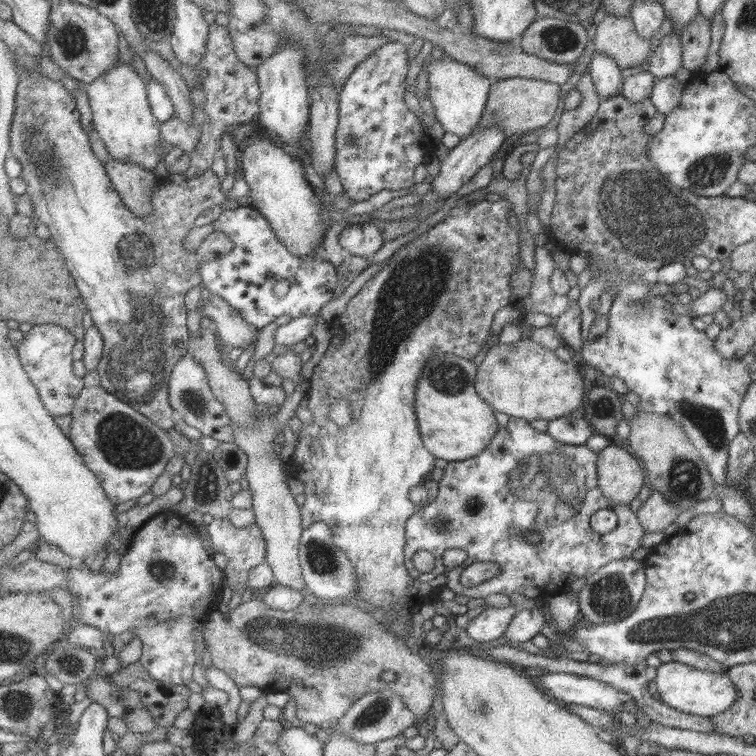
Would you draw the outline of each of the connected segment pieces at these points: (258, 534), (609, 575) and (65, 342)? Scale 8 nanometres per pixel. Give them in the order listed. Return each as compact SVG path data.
M215 519L209 526L209 533L215 550L228 557L226 567L228 582L232 589L249 585L249 577L256 568L267 562L268 542L265 532L256 523L247 528L239 528L231 519Z
M620 558L601 566L594 574L586 577L587 584L578 596L580 612L592 623L613 623L628 617L643 596L647 580L643 561Z
M52 323L35 325L27 336L18 346L19 352L46 406L55 417L71 415L76 410L78 397L86 389L85 377L81 378L74 370L75 348L79 341L77 335L65 326Z

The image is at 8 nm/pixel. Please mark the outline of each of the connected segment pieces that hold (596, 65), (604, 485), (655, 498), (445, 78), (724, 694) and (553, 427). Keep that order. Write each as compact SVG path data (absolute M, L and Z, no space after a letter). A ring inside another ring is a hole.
M600 53L594 54L588 67L600 98L610 98L621 94L620 90L622 90L622 83L624 83L623 70L610 56Z
M614 443L598 453L596 478L603 496L615 504L628 506L647 484L638 458Z
M654 490L651 493L650 498L636 512L636 517L644 532L663 532L674 523L680 513L680 508L667 502L661 493Z
M446 55L443 61L430 60L428 75L430 88L428 93L436 109L436 117L445 131L457 134L460 139L472 134L480 126L483 115L486 114L486 102L489 100L490 86L493 80L481 75L472 67L454 61Z
M671 661L662 663L657 668L655 682L662 703L698 716L711 717L724 713L738 698L738 691L726 670L722 672L698 670L681 662Z
M578 413L566 414L548 421L547 432L556 440L568 444L586 444L592 436L593 426Z

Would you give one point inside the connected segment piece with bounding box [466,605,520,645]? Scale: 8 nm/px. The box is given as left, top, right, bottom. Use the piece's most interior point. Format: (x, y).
(492, 623)

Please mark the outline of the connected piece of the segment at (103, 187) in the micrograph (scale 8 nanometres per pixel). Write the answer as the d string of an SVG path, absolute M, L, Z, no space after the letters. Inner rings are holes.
M24 72L24 74L21 75L20 90L19 90L17 101L18 101L17 114L15 117L15 124L13 125L13 132L12 132L12 136L13 136L12 155L15 155L16 157L18 157L22 161L22 164L24 164L24 170L25 170L24 177L26 179L26 182L30 184L30 188L28 189L27 193L29 194L33 202L34 212L39 217L40 222L46 224L50 228L52 237L54 238L54 240L56 240L57 245L62 250L62 252L64 252L63 254L65 255L65 258L67 259L69 269L73 271L74 276L77 278L78 286L81 287L82 294L84 295L86 302L89 303L89 311L91 312L92 317L94 318L95 324L98 325L98 327L100 327L100 331L102 331L102 333L105 334L104 336L104 338L106 339L105 354L104 354L104 358L102 358L102 362L100 363L100 366L98 369L98 371L100 371L100 375L102 375L102 386L106 387L106 389L108 389L110 393L118 395L118 398L121 398L122 400L126 402L132 403L132 405L137 407L138 410L141 410L144 414L146 414L146 416L153 419L154 422L156 422L158 426L161 426L162 428L164 428L164 430L167 430L167 431L172 430L172 428L176 428L176 420L174 420L174 415L177 414L177 412L176 412L176 409L174 408L174 405L172 405L172 401L170 401L170 382L172 380L172 376L173 376L174 368L176 368L176 364L178 364L178 362L180 362L182 358L188 356L189 353L193 352L193 349L192 349L193 338L192 338L192 333L190 332L190 327L189 327L189 311L188 311L188 306L186 305L186 294L188 294L188 292L190 292L192 288L196 286L199 287L200 284L204 282L204 278L202 276L202 269L201 269L202 264L204 262L211 262L212 260L218 260L222 257L225 257L226 255L231 254L231 252L234 250L236 246L236 242L234 242L234 239L232 239L232 237L226 235L225 233L221 233L220 231L214 232L210 239L204 240L200 248L198 248L198 250L193 251L193 252L187 251L184 248L184 239L187 236L187 240L188 240L188 236L189 236L188 234L190 234L190 230L194 230L194 226L196 227L196 220L198 220L198 218L200 218L200 216L202 216L202 214L204 214L204 212L206 212L206 210L208 210L209 208L214 208L214 206L221 206L225 209L237 209L238 207L240 207L240 202L236 200L235 201L228 200L229 195L226 195L224 192L222 192L222 181L223 180L220 180L220 178L218 178L218 174L216 174L214 170L210 169L210 171L208 171L208 173L204 173L202 177L190 179L182 185L175 184L174 182L168 179L160 180L158 182L158 185L156 185L156 191L154 191L154 194L156 194L154 195L154 206L156 206L154 207L154 211L152 211L150 215L144 215L144 217L142 217L142 215L136 215L136 213L134 213L134 211L132 211L132 209L130 209L130 207L126 205L126 201L124 201L124 197L122 197L122 195L120 194L120 191L118 191L117 189L117 186L114 184L113 179L109 175L109 170L107 168L107 165L106 164L104 165L104 162L102 162L102 160L100 160L100 158L96 156L96 152L94 152L94 148L92 148L92 140L90 140L90 134L86 133L85 126L84 124L82 124L82 112L78 110L78 102L76 102L75 94L72 93L72 91L70 91L68 87L66 87L64 82L56 82L56 80L48 76L45 76L44 73L38 76L38 74L28 74L28 72Z

